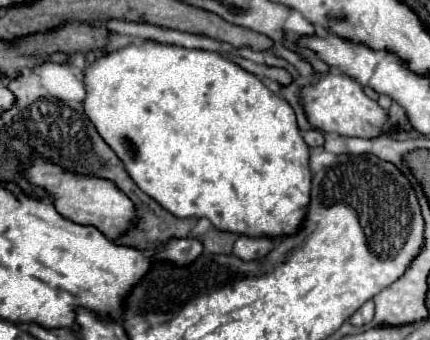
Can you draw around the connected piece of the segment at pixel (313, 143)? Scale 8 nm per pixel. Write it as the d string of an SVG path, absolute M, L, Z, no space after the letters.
M310 129L308 130L304 136L304 141L310 147L318 147L324 144L324 135L320 130L317 129Z

